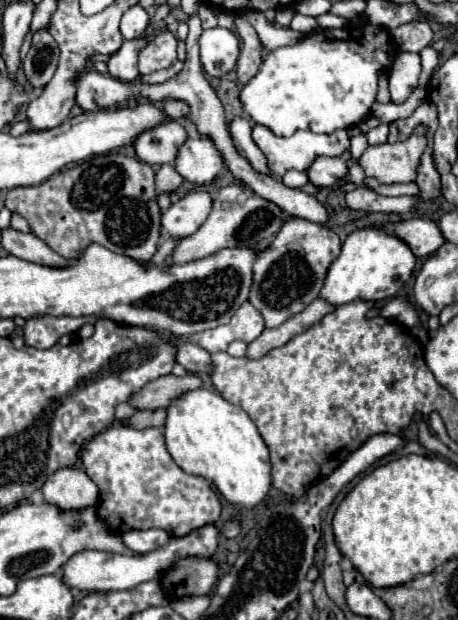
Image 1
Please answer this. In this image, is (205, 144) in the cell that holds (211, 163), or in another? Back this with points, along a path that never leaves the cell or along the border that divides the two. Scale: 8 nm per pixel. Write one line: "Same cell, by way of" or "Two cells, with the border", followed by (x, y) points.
Same cell, by way of (206, 154)

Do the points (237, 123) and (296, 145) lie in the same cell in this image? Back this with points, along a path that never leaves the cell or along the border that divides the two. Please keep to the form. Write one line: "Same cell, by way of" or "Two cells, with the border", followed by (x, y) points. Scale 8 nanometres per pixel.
Two cells, with the border (252, 124), (252, 139), (254, 140), (254, 143), (256, 143), (256, 145), (260, 148), (260, 151), (264, 153), (266, 161), (268, 162), (270, 174)

